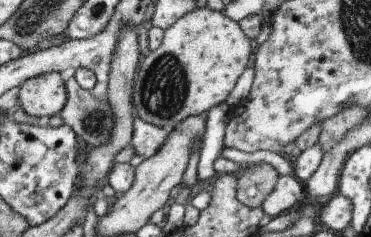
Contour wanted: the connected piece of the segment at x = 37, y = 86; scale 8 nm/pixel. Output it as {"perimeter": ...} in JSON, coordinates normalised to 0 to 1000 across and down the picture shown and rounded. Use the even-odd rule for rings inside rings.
{"perimeter":[[[140,304],[78,333],[54,367],[49,426],[78,489],[113,506],[162,485],[186,426],[181,342]]]}

